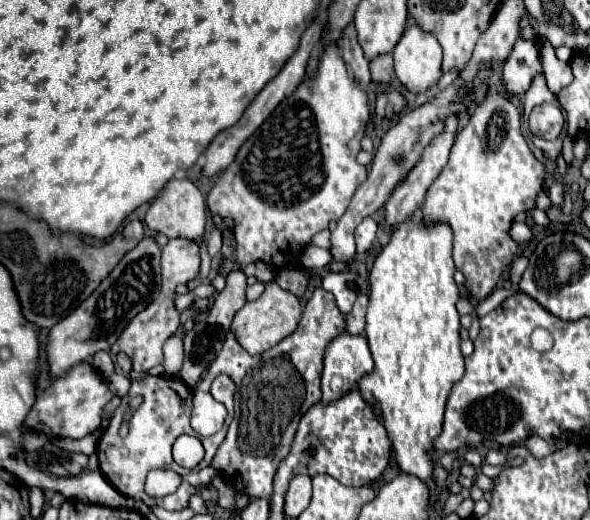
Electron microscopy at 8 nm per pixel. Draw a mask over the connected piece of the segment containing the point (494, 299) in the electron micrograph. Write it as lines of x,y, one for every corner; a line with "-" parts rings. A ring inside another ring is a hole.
518,284
517,286
512,286
511,289
505,289
499,286
494,290
497,291
493,291
486,299
478,303
476,307
477,320
497,308
505,299
518,292
519,287

